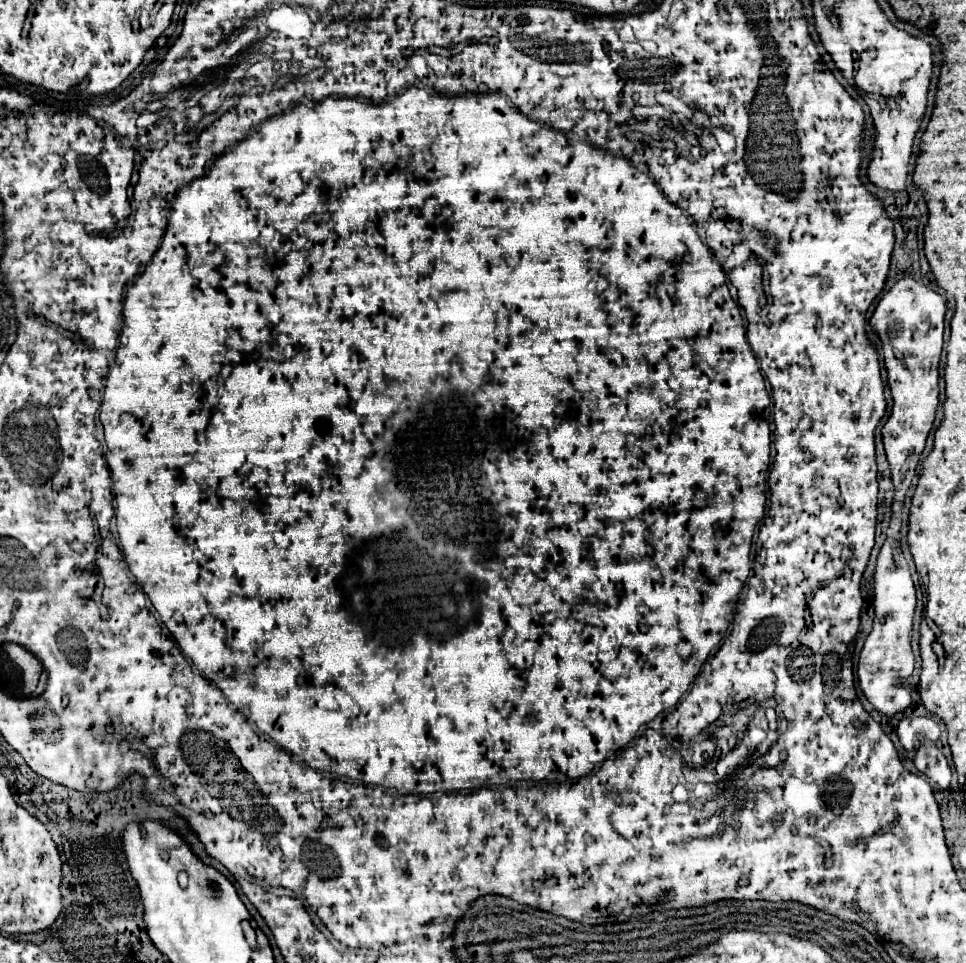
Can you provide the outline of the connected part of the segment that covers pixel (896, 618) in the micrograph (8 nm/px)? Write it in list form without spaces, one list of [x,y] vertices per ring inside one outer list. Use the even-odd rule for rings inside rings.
[[[884,542],[878,556],[876,572],[874,572],[874,610],[876,610],[874,628],[870,636],[866,638],[864,648],[860,652],[858,680],[868,702],[880,714],[886,714],[886,716],[894,716],[912,706],[912,690],[904,690],[904,688],[910,688],[910,682],[902,678],[912,676],[916,666],[916,660],[910,648],[914,606],[916,606],[916,592],[914,592],[910,568],[906,560],[902,558],[900,542]],[[894,678],[896,678],[896,684],[904,688],[896,688]]]

